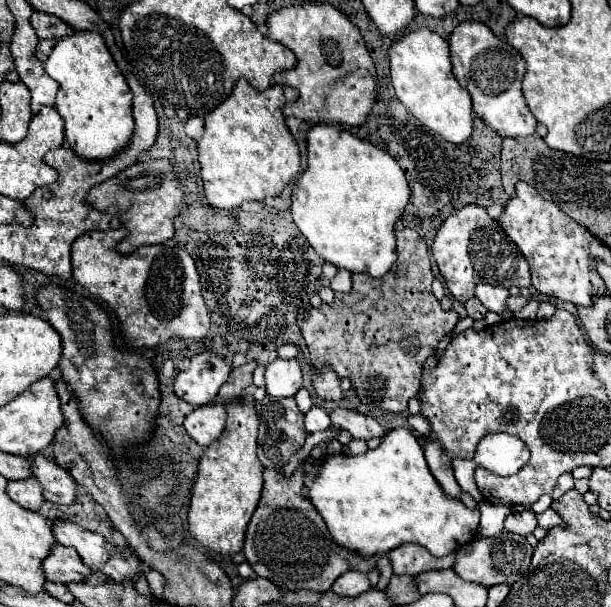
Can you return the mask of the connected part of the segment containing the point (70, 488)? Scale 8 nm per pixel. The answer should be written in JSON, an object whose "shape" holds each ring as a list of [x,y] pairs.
{"shape":[[[37,456],[33,458],[31,470],[33,470],[33,476],[43,486],[45,500],[55,504],[71,504],[75,500],[77,496],[75,480],[67,474],[67,470],[57,466],[53,460]]]}

